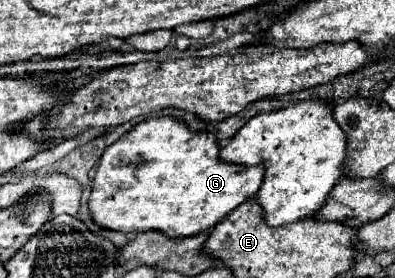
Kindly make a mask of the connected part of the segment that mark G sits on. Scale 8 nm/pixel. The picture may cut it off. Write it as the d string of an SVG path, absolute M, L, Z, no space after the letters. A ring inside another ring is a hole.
M172 117L140 121L112 143L98 161L88 211L92 221L110 231L160 231L172 239L210 231L232 209L254 197L264 167L222 163L212 133L194 133Z

